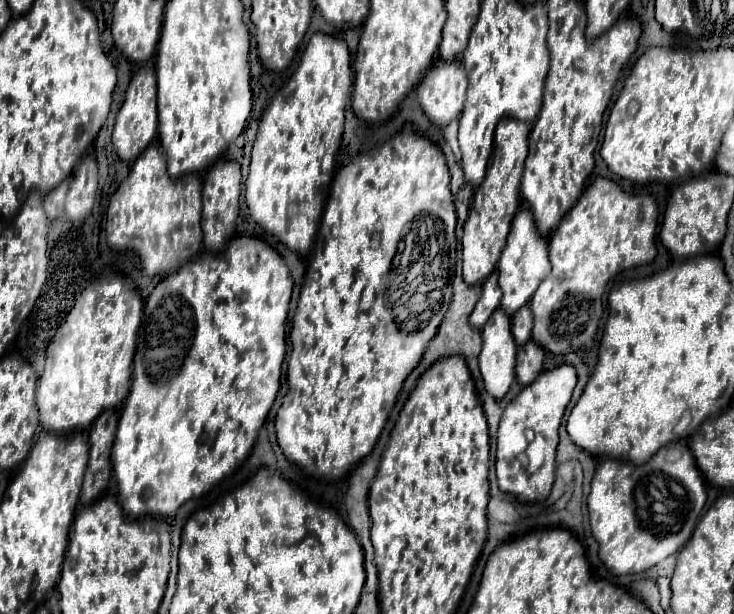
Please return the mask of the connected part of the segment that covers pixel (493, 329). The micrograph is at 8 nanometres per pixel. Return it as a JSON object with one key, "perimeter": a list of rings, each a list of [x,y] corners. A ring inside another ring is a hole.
{"perimeter":[[[497,308],[483,326],[483,348],[479,368],[487,392],[493,398],[503,398],[515,380],[515,338],[511,338],[511,318]]]}

